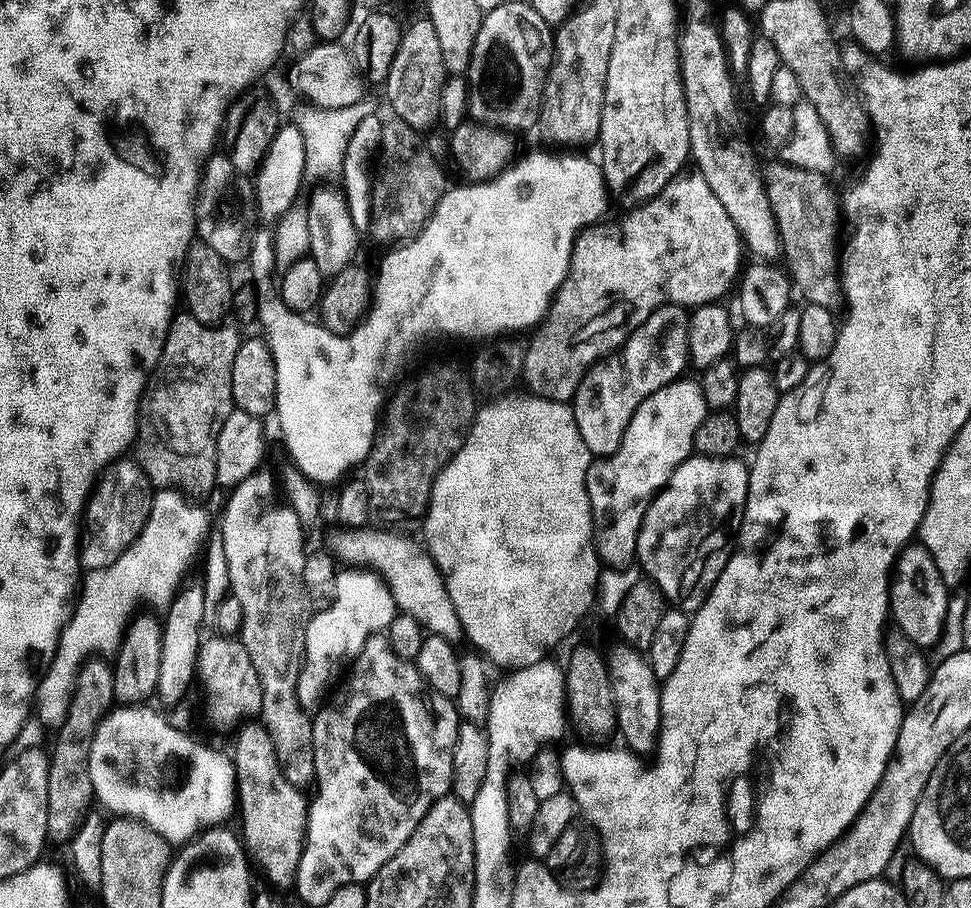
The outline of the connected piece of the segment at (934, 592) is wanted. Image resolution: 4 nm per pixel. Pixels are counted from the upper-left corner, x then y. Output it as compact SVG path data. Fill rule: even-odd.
M909 546L897 557L888 590L890 616L895 627L910 642L921 650L929 650L940 640L944 632L944 619L948 616L949 585L944 583L942 574L929 552L923 546Z

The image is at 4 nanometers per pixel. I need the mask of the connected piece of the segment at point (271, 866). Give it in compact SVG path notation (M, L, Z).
M244 722L239 725L236 732L236 745L230 751L232 767L235 768L236 795L238 808L244 811L243 837L250 845L251 853L264 866L269 878L276 884L296 883L296 870L304 849L304 832L308 828L308 800L303 796L301 789L291 784L278 762L278 754L270 734L265 730L263 723Z

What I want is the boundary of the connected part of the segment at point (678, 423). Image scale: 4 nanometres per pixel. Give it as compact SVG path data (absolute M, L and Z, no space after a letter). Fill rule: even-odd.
M681 378L655 391L638 406L614 455L595 459L587 470L596 555L608 568L627 568L636 560L636 543L653 497L678 465L693 453L698 426L709 415L699 383Z

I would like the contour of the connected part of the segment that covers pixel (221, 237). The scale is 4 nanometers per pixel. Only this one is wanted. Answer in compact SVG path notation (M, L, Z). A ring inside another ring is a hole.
M213 154L204 161L200 173L200 184L196 188L196 236L199 243L210 246L226 262L249 259L254 243L252 231L258 225L256 208L256 190L251 179L245 178L238 170L234 170L234 162L230 162L227 154Z

